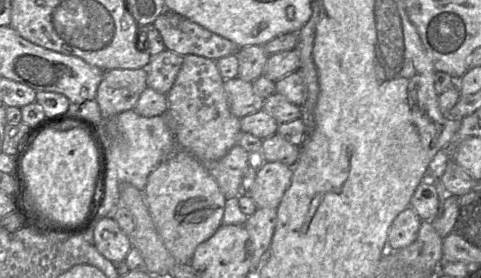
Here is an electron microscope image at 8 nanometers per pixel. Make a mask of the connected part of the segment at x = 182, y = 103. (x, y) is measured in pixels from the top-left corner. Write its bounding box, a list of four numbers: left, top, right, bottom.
[167,55,241,161]

